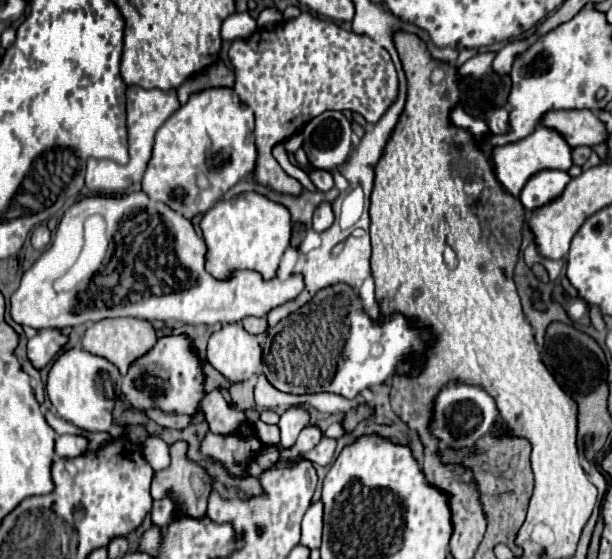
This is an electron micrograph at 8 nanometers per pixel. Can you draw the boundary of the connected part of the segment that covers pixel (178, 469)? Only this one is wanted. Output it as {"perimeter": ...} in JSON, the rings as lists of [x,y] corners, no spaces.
{"perimeter":[[[177,442],[171,446],[171,466],[167,470],[155,472],[151,484],[153,500],[161,500],[173,492],[179,512],[201,520],[207,514],[207,498],[211,492],[211,478],[203,468],[185,458],[187,444]]]}

